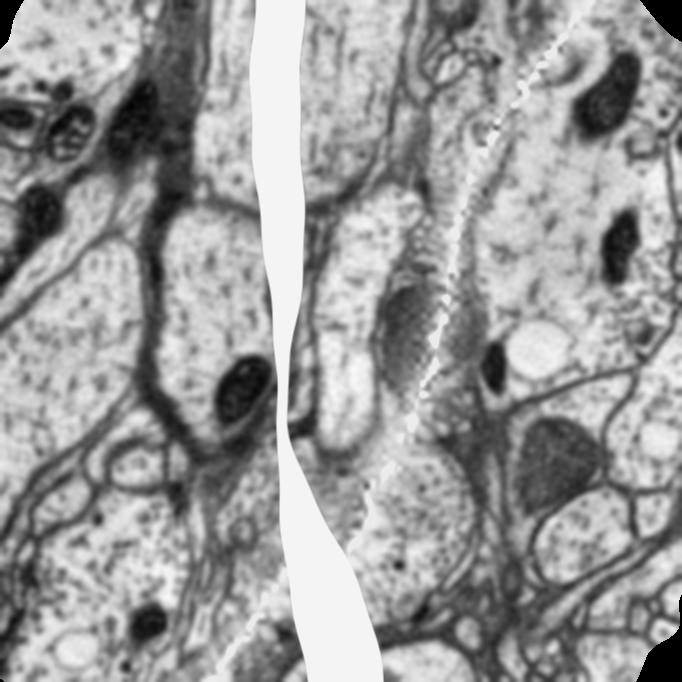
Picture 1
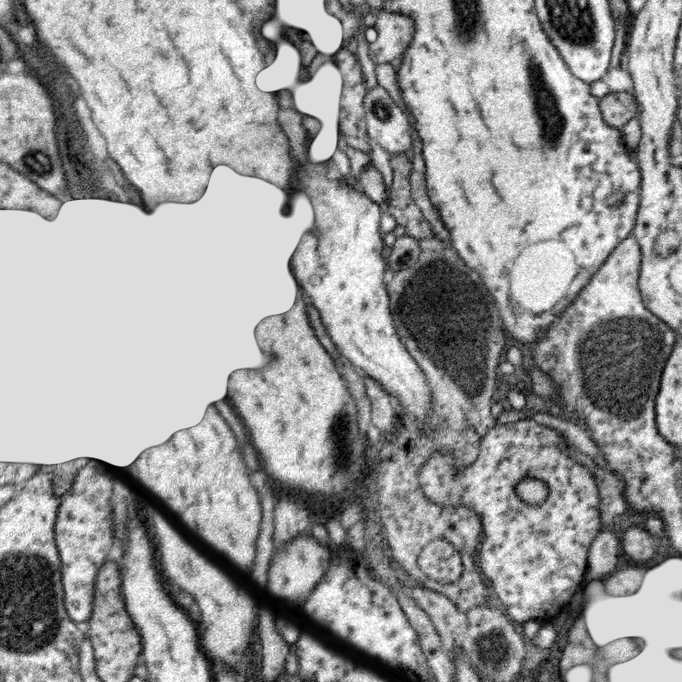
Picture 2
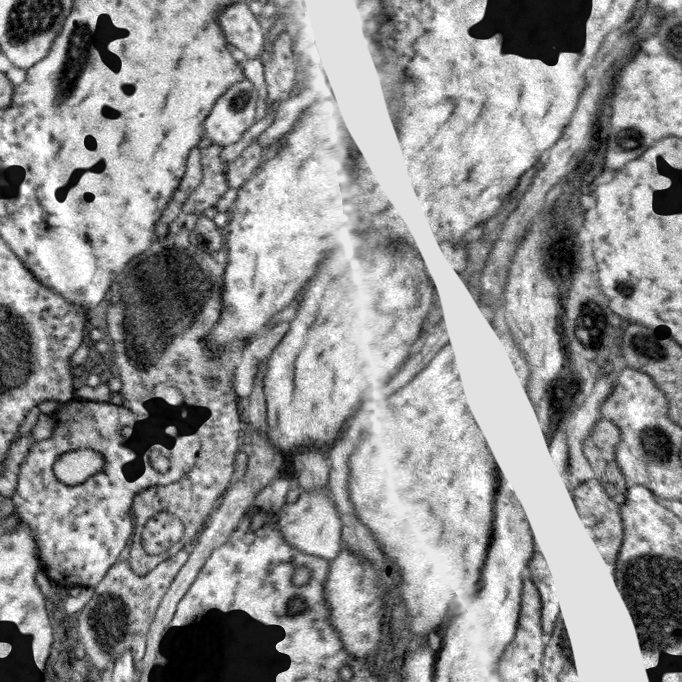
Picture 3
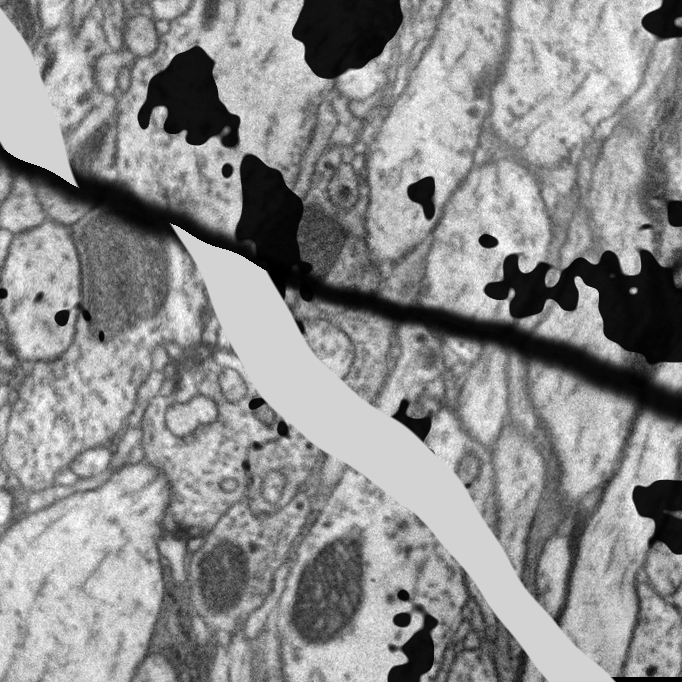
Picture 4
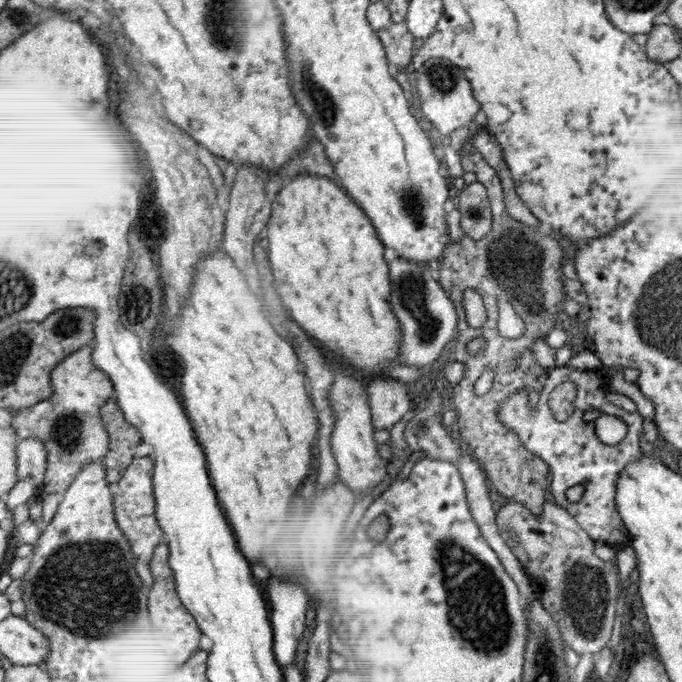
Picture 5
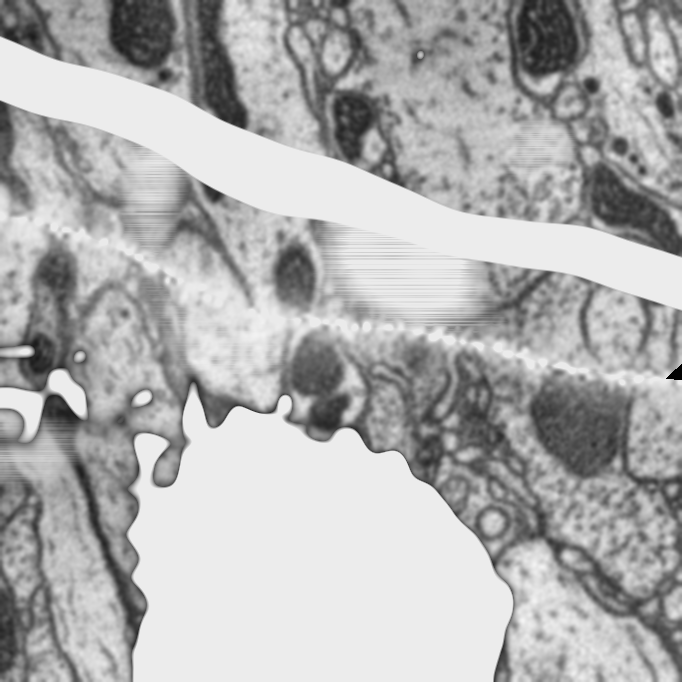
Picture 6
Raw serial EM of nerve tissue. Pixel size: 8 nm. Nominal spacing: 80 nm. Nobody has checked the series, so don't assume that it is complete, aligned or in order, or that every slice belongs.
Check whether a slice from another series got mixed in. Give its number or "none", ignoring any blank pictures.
none

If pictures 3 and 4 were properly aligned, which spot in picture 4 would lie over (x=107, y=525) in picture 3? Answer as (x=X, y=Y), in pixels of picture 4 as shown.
(x=218, y=478)

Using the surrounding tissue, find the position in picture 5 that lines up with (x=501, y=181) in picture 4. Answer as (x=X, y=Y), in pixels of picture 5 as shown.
(x=314, y=208)

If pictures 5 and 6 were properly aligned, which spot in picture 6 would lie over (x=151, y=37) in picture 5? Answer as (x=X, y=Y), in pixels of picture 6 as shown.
(x=68, y=38)

